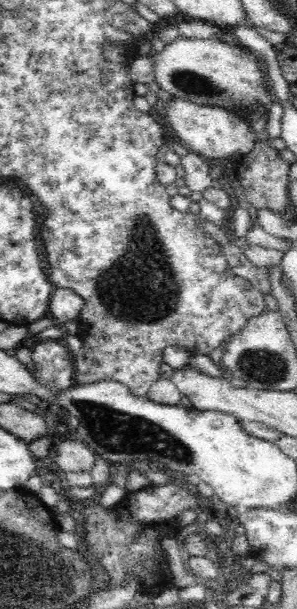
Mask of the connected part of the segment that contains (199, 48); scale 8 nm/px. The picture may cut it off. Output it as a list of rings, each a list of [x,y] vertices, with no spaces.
[[[180,35],[176,41],[172,41],[168,45],[158,43],[153,48],[151,55],[155,63],[154,78],[160,89],[198,106],[223,107],[223,109],[229,109],[231,113],[238,113],[239,117],[242,117],[243,121],[251,126],[251,133],[255,135],[258,142],[269,139],[266,123],[267,114],[272,105],[270,90],[266,88],[264,73],[260,70],[259,63],[240,47],[222,42],[218,38],[192,39]]]

